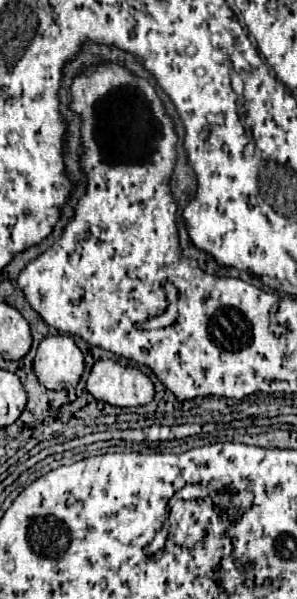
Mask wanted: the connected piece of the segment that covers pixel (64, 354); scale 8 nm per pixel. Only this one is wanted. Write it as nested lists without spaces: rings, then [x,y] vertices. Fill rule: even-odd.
[[[47,336],[33,360],[33,370],[41,386],[49,390],[63,390],[77,386],[85,370],[83,354],[71,336]]]

